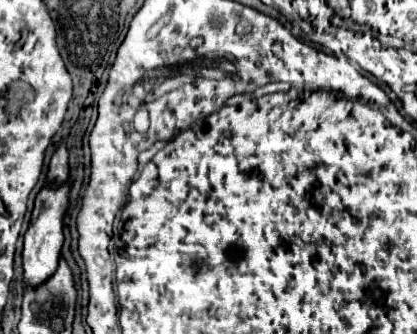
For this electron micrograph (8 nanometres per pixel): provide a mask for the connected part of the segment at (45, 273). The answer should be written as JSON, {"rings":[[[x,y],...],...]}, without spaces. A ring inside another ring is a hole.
{"rings":[[[69,184],[59,186],[57,190],[43,188],[35,198],[35,210],[31,216],[31,228],[25,232],[25,250],[23,250],[23,282],[25,288],[37,288],[47,282],[59,264],[59,250],[63,246],[63,214],[67,210]]]}

